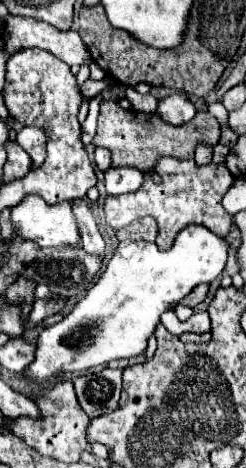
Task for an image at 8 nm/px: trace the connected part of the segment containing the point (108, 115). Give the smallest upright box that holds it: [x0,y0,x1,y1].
[93,100,219,172]

